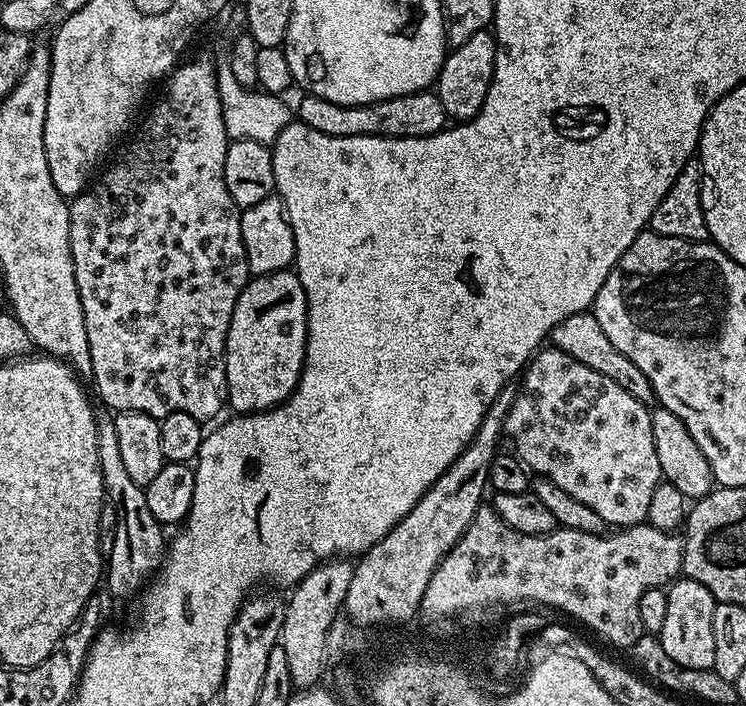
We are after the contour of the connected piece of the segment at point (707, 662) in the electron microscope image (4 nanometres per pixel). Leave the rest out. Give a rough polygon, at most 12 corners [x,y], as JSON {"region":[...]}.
{"region":[[673,580],[658,633],[687,668],[714,662],[718,602],[702,582]]}

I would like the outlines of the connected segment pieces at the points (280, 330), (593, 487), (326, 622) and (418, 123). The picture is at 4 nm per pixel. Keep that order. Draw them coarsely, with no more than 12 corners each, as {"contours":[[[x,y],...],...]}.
{"contours":[[[252,276],[224,343],[232,412],[288,399],[304,369],[306,290]],[[548,346],[504,436],[605,525],[662,483],[649,405]],[[329,558],[291,589],[279,648],[300,690],[321,683],[322,649],[353,565]],[[425,90],[345,106],[304,94],[299,123],[331,136],[422,138],[449,116]]]}

